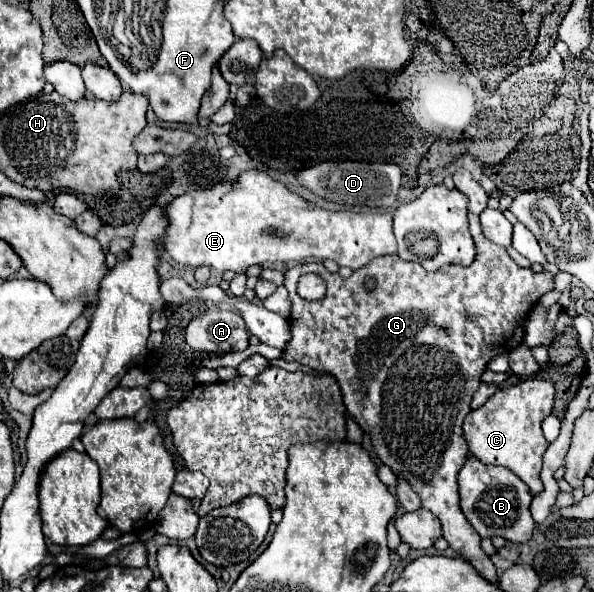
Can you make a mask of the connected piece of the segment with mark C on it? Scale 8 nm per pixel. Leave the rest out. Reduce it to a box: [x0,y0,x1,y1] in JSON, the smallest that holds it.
[464,380,554,496]

